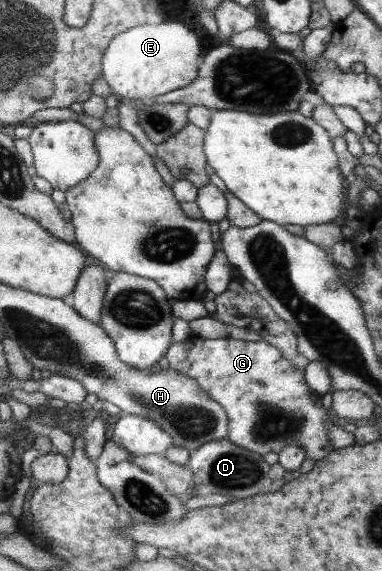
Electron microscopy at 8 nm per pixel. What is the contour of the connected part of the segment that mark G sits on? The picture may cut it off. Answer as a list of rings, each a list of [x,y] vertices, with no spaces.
[[[191,335],[182,342],[170,344],[165,353],[169,367],[191,377],[208,395],[214,399],[228,415],[227,441],[260,455],[270,451],[280,453],[286,446],[304,448],[305,459],[320,461],[332,450],[328,441],[328,415],[321,401],[312,401],[311,389],[308,387],[302,370],[295,368],[281,351],[267,341],[256,339],[202,339]]]

